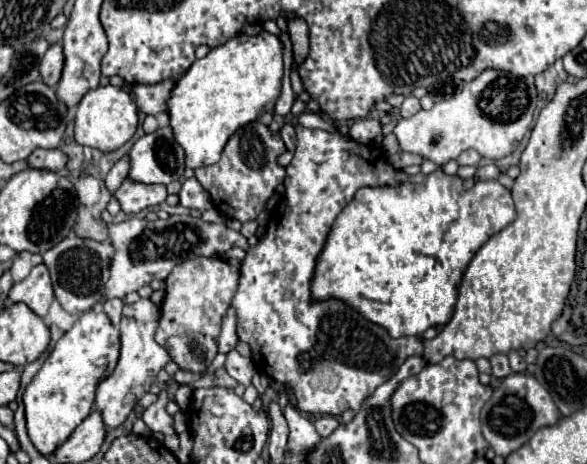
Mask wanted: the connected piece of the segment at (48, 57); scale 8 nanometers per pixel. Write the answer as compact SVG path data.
M54 43L48 47L46 55L40 61L40 77L42 83L46 83L48 87L56 87L58 79L60 79L60 71L64 65L64 55L62 55L62 43Z

